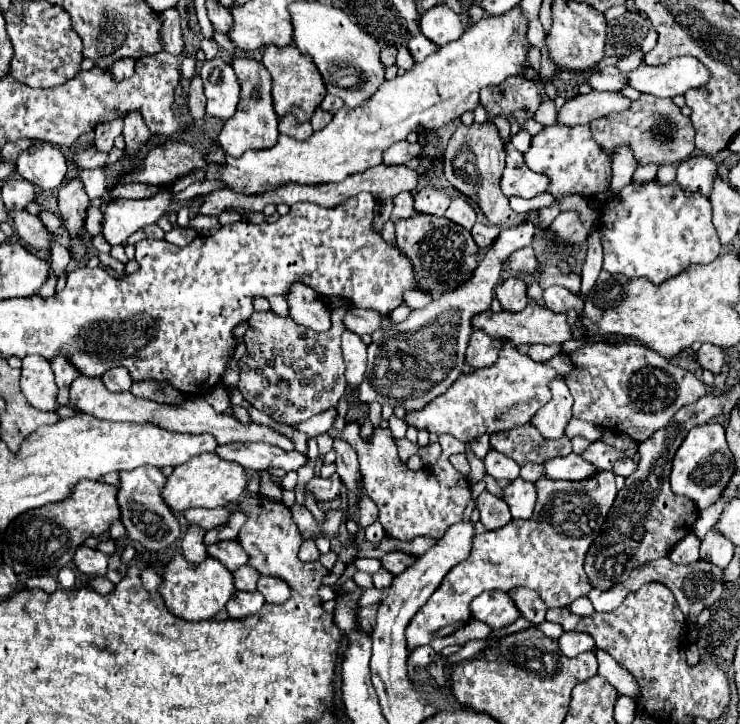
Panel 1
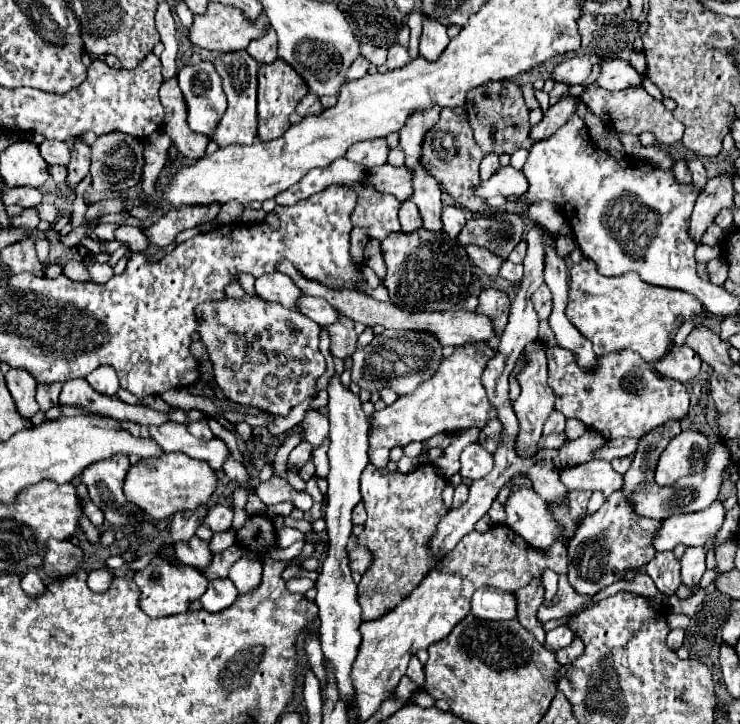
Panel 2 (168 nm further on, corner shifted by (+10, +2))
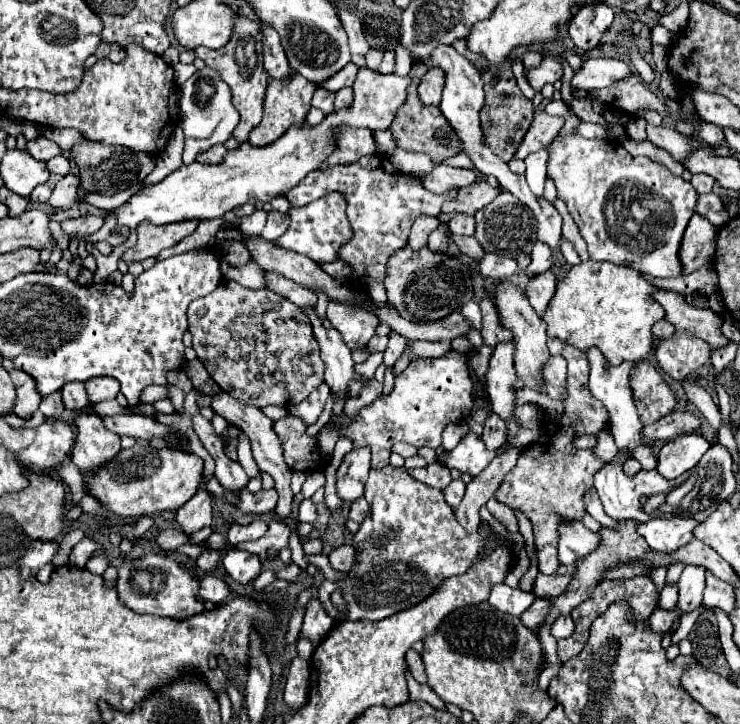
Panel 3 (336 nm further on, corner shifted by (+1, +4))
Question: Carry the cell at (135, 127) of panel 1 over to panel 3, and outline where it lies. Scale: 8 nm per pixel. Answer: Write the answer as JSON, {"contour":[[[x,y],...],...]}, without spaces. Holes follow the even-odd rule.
{"contour":[[[79,141],[69,149],[69,153],[79,167],[81,189],[85,193],[97,193],[97,195],[115,195],[119,191],[135,187],[155,167],[155,157],[149,157],[149,153],[133,153],[131,149],[117,147],[117,145],[109,147],[109,145],[97,145],[91,141]]]}

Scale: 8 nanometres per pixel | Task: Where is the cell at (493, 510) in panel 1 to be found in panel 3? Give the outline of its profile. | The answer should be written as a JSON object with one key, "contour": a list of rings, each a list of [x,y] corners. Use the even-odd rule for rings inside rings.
{"contour":[[[457,479],[457,481],[451,481],[445,489],[443,489],[443,497],[445,497],[445,503],[447,505],[451,505],[453,509],[461,503],[461,497],[463,497],[463,493],[465,493],[465,483],[461,481],[461,479]]]}

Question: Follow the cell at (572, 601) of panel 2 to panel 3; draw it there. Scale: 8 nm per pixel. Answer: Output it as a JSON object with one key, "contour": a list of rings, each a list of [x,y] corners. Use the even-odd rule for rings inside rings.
{"contour":[[[535,599],[535,603],[519,619],[521,619],[523,625],[527,625],[529,629],[533,629],[537,623],[541,623],[545,619],[545,613],[549,613],[549,601]]]}

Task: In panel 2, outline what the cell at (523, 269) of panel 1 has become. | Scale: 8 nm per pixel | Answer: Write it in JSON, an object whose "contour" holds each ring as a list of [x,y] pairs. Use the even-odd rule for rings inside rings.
{"contour":[[[468,245],[466,251],[468,251],[468,257],[470,257],[486,275],[498,275],[502,263],[506,261],[504,257],[494,255],[492,251],[486,251],[484,247],[478,247],[478,245]]]}

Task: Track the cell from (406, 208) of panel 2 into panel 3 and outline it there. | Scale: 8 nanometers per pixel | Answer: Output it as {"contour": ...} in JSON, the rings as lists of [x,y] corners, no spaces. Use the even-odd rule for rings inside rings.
{"contour":[[[417,217],[417,221],[413,223],[411,227],[411,233],[409,233],[409,241],[407,241],[407,247],[413,249],[413,251],[419,251],[427,245],[427,237],[433,229],[439,227],[439,219],[435,217]]]}

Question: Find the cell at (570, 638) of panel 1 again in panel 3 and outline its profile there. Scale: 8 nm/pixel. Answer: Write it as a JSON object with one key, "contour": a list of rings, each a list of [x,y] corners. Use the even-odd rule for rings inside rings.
{"contour":[[[567,615],[567,617],[557,617],[557,621],[551,625],[551,635],[555,639],[565,639],[569,635],[573,635],[575,631],[575,625],[573,625],[573,619]]]}

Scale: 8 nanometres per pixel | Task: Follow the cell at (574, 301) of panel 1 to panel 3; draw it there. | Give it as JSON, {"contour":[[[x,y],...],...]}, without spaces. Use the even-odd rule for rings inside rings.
{"contour":[[[545,271],[545,273],[539,273],[535,277],[531,277],[525,285],[525,293],[527,293],[527,299],[531,303],[531,307],[541,315],[545,313],[549,301],[553,299],[553,293],[555,293],[555,287],[557,287],[557,279],[551,271]]]}

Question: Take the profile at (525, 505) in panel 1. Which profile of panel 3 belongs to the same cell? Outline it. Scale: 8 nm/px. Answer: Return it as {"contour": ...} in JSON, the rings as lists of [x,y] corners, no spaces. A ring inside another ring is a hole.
{"contour":[[[563,523],[559,541],[559,561],[561,565],[573,565],[575,561],[587,557],[601,543],[599,533],[591,533],[583,523]]]}

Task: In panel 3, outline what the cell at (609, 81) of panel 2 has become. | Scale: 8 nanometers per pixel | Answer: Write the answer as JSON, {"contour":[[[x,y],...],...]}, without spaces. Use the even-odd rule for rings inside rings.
{"contour":[[[587,59],[573,75],[571,87],[581,91],[601,89],[609,87],[621,77],[627,77],[631,73],[631,67],[621,59]]]}

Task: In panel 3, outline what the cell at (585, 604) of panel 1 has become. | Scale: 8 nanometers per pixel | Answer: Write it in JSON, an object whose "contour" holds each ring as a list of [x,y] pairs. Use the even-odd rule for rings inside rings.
{"contour":[[[547,341],[549,349],[563,349],[567,359],[567,397],[563,399],[563,415],[557,423],[545,421],[543,433],[537,441],[531,441],[529,447],[521,449],[517,465],[505,475],[499,485],[495,499],[503,505],[521,511],[533,525],[535,549],[539,559],[539,573],[553,575],[559,569],[557,543],[559,543],[559,525],[565,521],[581,521],[587,513],[583,495],[593,489],[593,475],[603,467],[603,461],[589,449],[579,449],[573,445],[573,439],[579,435],[597,435],[607,425],[605,405],[597,401],[587,383],[589,383],[589,361],[587,355],[563,341]]]}

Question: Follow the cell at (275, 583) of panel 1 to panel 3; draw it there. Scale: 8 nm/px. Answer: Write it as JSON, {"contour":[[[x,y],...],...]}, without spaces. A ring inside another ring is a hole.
{"contour":[[[229,549],[223,555],[221,563],[223,563],[225,571],[229,573],[229,577],[243,585],[249,585],[261,573],[261,559],[249,551]]]}

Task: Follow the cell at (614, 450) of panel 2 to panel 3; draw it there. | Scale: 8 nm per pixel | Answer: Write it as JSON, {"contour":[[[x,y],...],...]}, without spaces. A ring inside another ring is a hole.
{"contour":[[[673,411],[669,415],[661,417],[657,423],[645,425],[643,437],[649,443],[667,441],[667,439],[673,439],[677,435],[695,433],[699,429],[701,429],[701,419],[697,415],[693,415],[691,411]]]}

